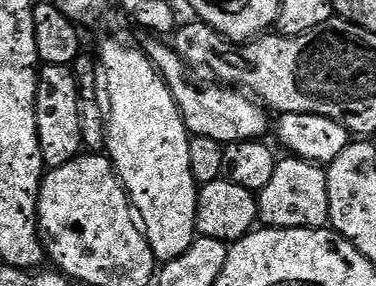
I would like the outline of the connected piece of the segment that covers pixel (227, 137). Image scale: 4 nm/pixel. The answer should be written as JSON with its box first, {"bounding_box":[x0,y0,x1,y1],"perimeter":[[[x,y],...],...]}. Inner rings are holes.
{"bounding_box":[143,41,270,145],"perimeter":[[[149,41],[143,50],[149,60],[157,66],[157,71],[165,78],[165,84],[171,89],[175,97],[175,105],[185,122],[185,128],[190,136],[207,137],[224,145],[261,139],[264,131],[270,130],[270,116],[266,108],[256,98],[250,97],[244,90],[234,89],[229,85],[222,85],[212,78],[200,79],[198,72],[189,64],[183,62],[179,53],[165,41]]]}

